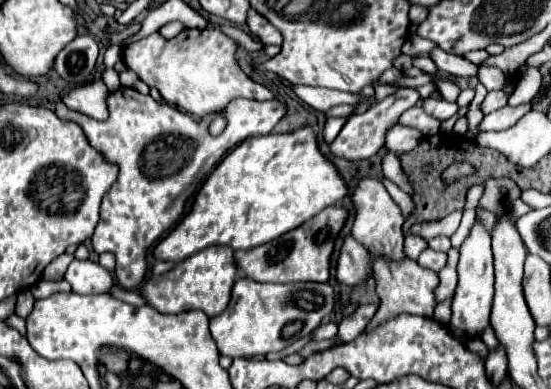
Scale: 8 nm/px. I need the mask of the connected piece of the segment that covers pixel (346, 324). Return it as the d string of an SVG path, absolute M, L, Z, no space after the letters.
M364 304L358 310L354 310L354 314L348 314L346 318L342 318L340 328L338 328L338 338L344 342L354 340L364 330L364 326L370 322L376 308L378 304Z

